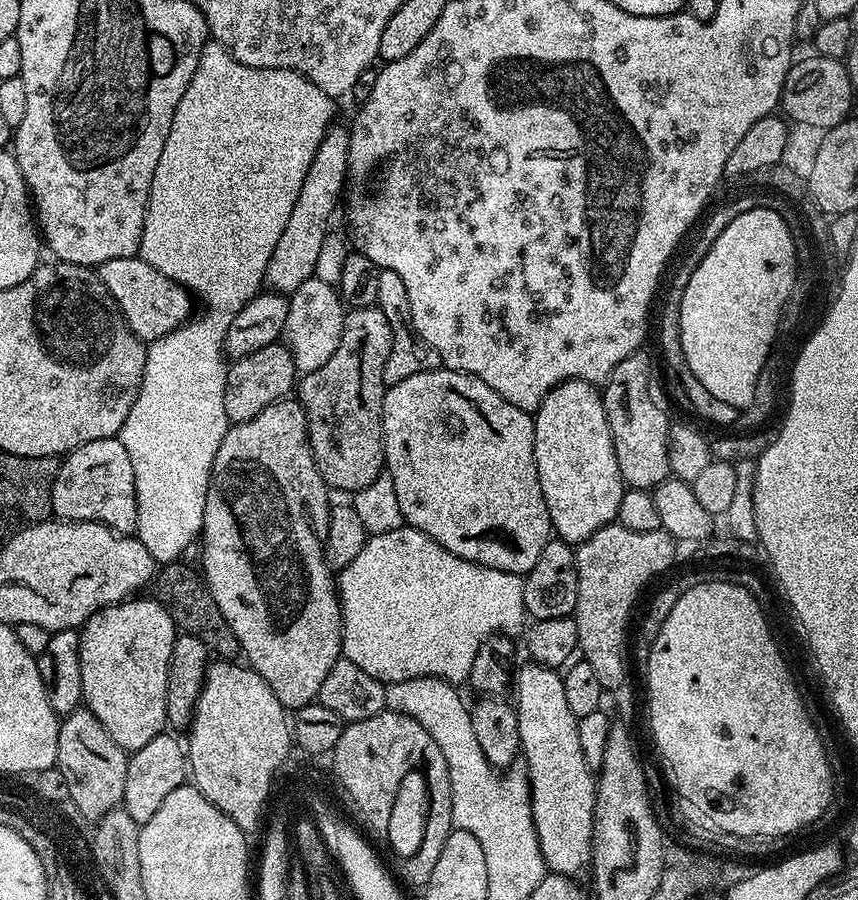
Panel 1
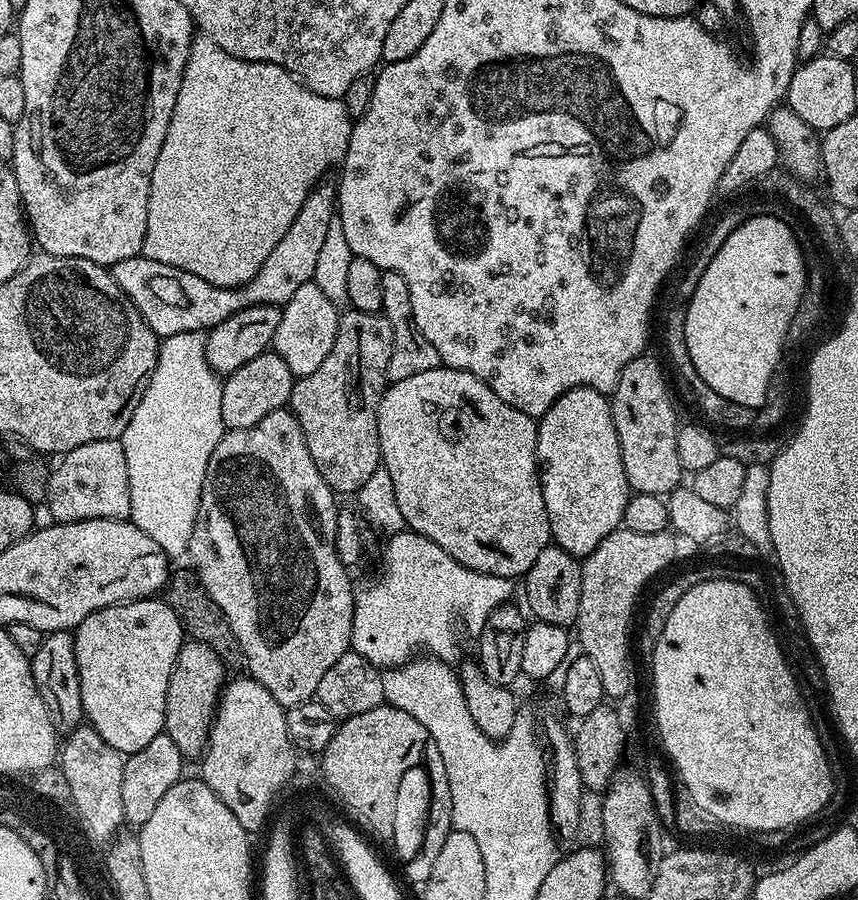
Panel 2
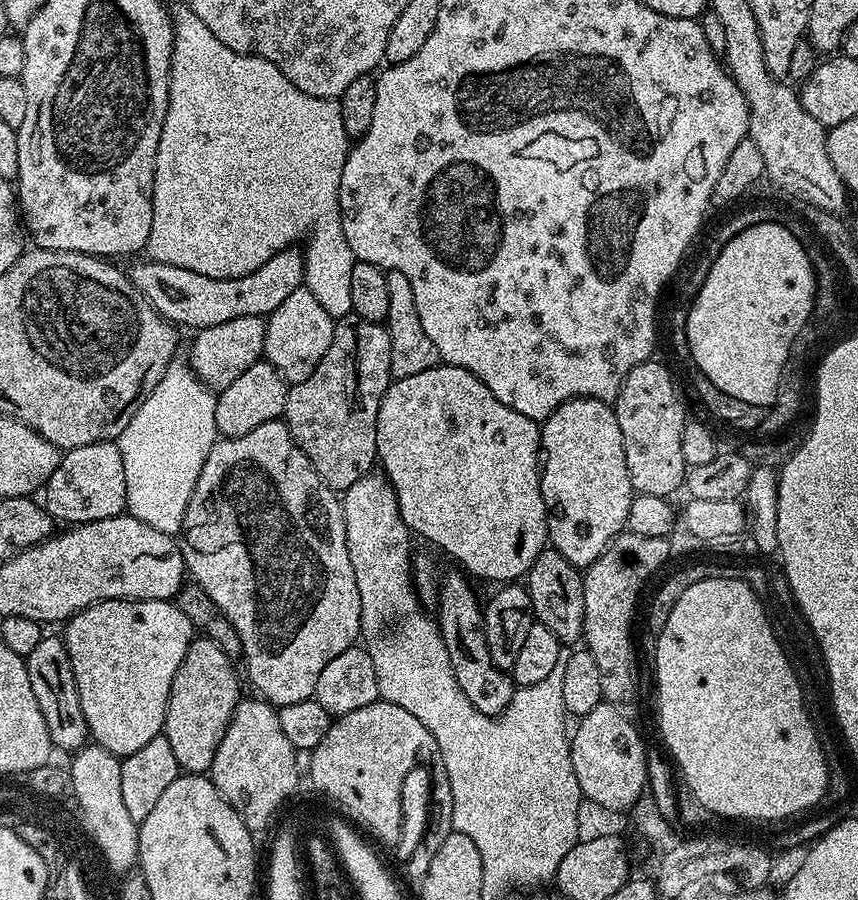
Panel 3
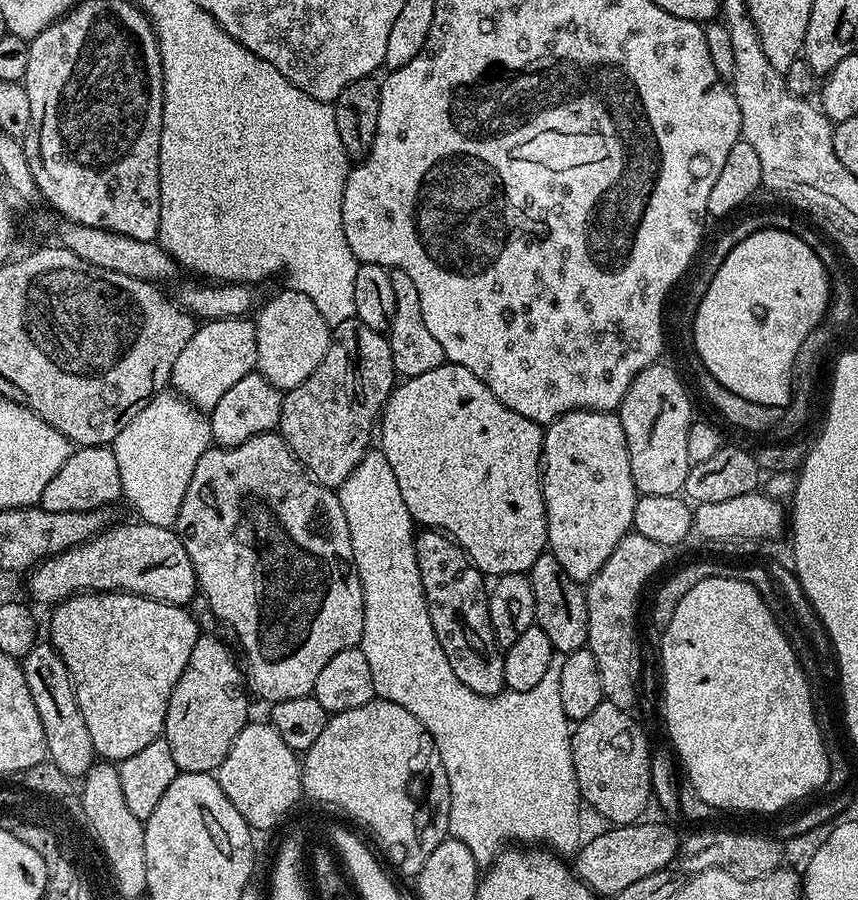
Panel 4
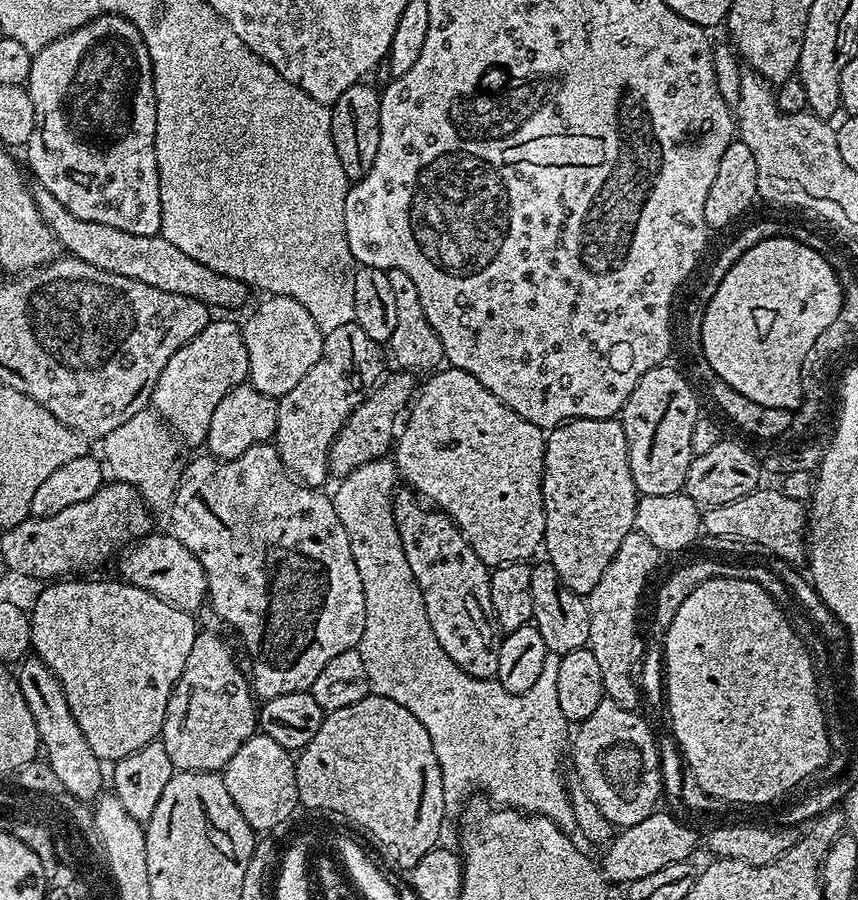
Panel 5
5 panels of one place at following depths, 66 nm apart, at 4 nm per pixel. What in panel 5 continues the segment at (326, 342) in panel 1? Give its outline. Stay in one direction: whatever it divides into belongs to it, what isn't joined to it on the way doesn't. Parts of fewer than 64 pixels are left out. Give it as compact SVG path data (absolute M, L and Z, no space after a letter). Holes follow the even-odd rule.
M275 294L264 298L257 306L256 313L248 321L243 321L242 331L248 355L248 380L255 388L262 390L262 394L277 398L285 396L290 390L294 390L294 386L298 386L298 382L302 382L302 377L309 372L310 366L318 362L325 338L325 333L318 330L314 318L310 318L310 310L306 310L302 302Z

